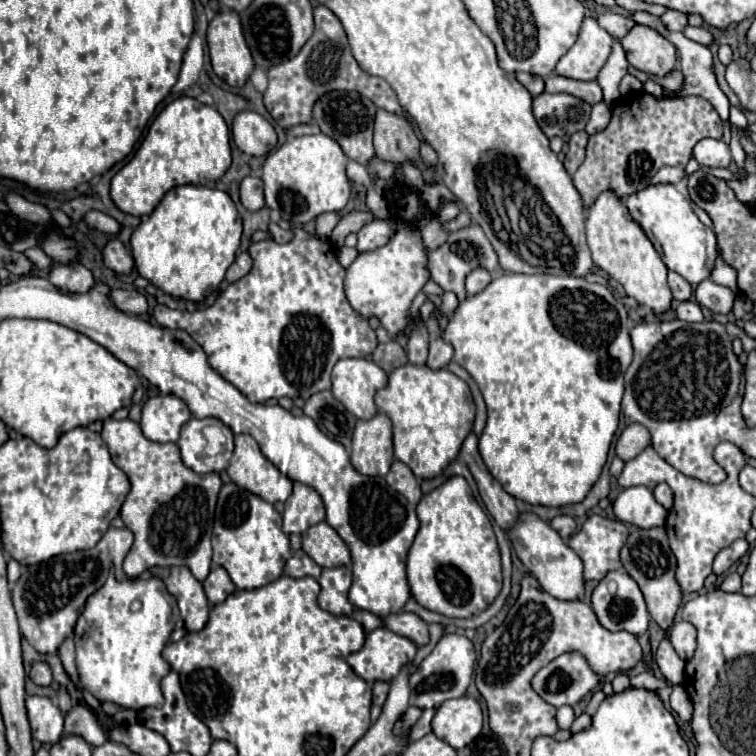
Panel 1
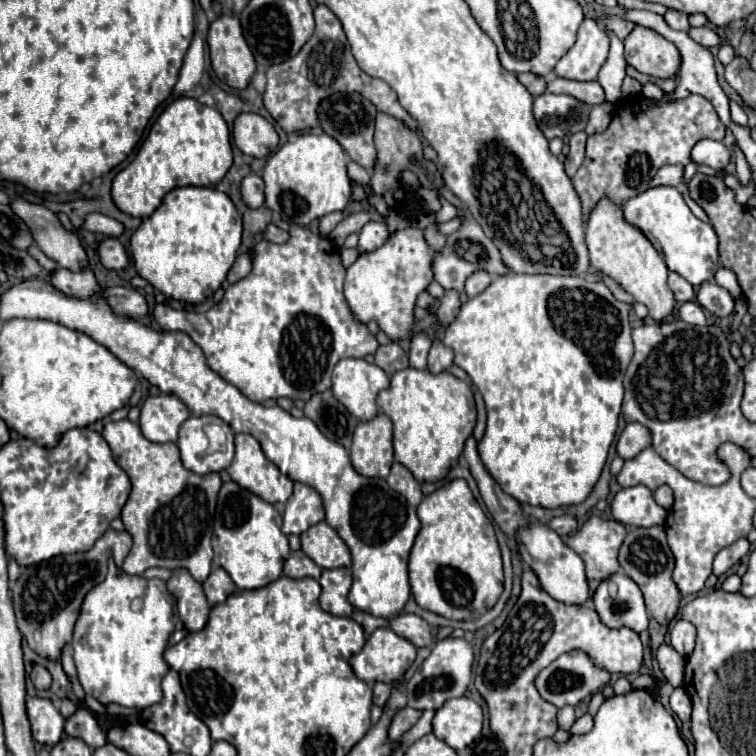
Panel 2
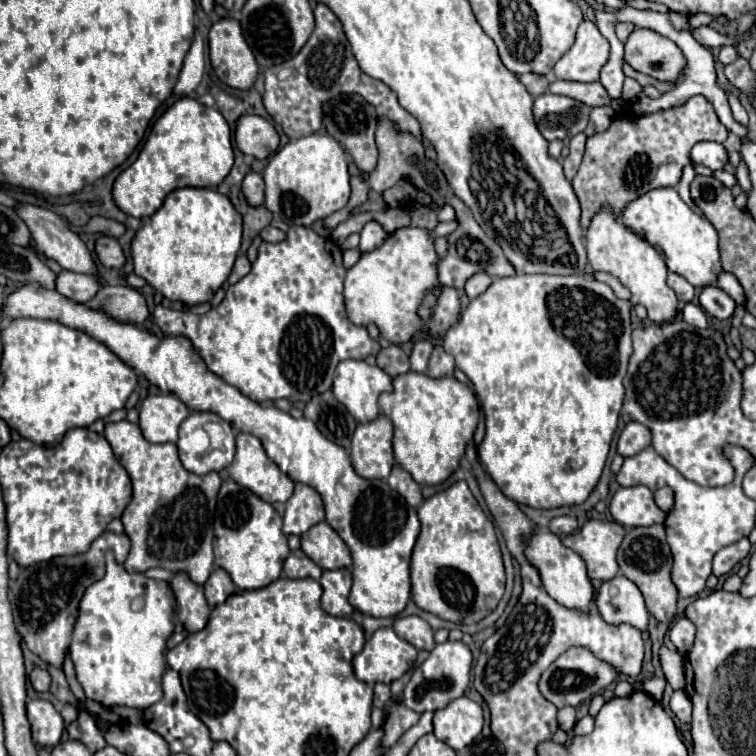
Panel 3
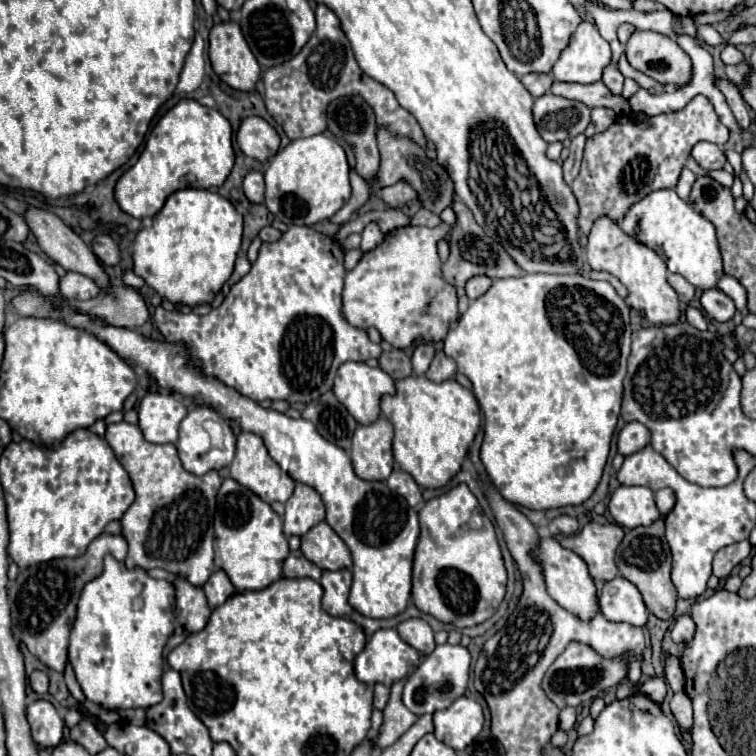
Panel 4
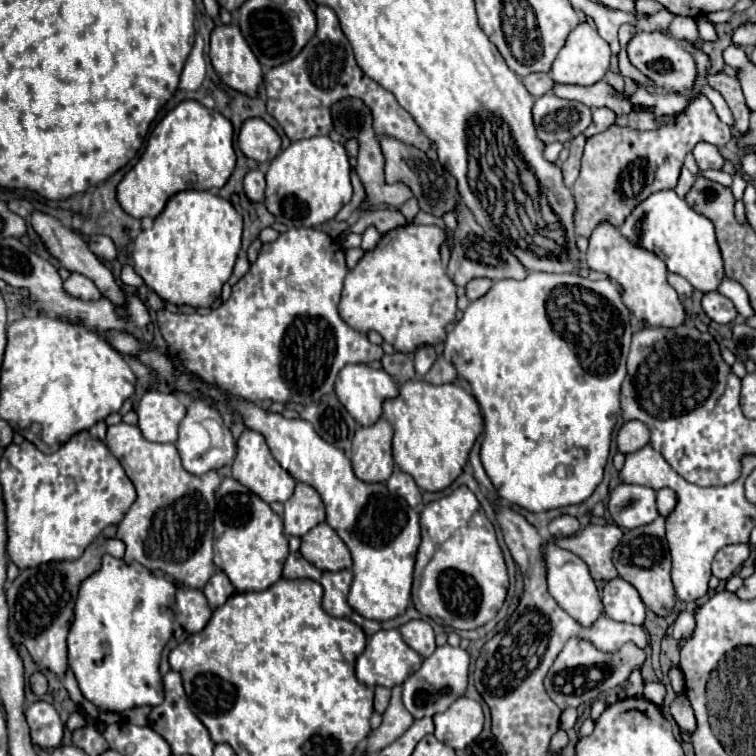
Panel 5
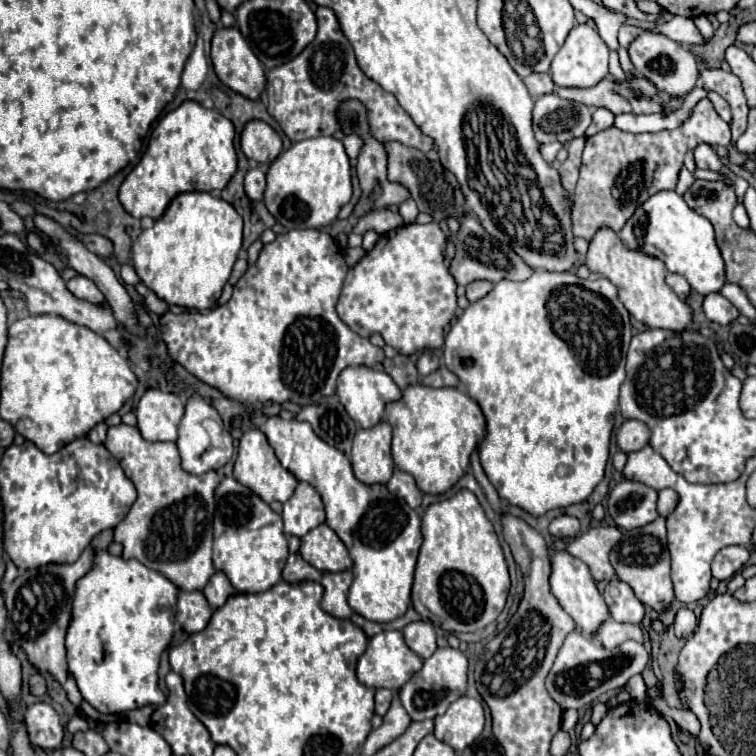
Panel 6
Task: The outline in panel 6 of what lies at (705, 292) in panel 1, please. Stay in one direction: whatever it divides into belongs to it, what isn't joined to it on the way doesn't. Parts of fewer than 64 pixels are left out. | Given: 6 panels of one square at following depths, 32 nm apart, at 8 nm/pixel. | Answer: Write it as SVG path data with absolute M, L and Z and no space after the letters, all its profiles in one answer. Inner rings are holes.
M708 294L704 298L704 312L708 316L708 320L718 322L718 324L732 324L740 312L734 304L730 304L722 294Z

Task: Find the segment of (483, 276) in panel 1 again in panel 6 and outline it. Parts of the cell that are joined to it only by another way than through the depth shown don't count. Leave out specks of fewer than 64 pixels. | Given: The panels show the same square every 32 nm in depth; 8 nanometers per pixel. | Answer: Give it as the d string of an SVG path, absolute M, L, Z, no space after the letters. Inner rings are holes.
M478 280L478 282L472 282L472 284L468 284L466 286L466 298L470 300L470 302L476 302L476 300L480 300L480 298L484 298L490 290L492 290L492 282L486 282L486 280Z

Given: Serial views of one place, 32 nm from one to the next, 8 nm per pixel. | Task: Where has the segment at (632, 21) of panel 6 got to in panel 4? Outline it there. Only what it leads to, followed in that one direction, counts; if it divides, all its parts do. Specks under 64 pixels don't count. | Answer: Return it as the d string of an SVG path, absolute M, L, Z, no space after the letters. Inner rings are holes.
M676 18L674 20L674 32L680 36L684 34L690 38L696 38L696 24L692 18Z

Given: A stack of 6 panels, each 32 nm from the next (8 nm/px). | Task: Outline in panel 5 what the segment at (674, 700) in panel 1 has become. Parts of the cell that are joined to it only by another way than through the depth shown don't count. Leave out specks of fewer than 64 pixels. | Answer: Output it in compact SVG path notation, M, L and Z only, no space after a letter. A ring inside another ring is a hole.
M678 694L678 700L669 707L669 715L676 720L676 724L684 730L684 732L696 732L696 718L692 708L688 706L688 700L684 698L684 694Z

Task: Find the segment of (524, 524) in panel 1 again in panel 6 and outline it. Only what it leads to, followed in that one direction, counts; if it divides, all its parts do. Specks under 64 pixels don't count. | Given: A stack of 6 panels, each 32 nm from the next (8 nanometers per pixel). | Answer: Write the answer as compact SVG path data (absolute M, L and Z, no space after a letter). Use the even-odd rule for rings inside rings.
M554 552L552 556L552 574L550 574L550 588L552 594L558 598L560 606L574 618L576 626L586 636L596 636L600 626L610 618L610 610L602 598L602 594L596 588L596 582L592 580L592 574L588 572L588 566L582 560L576 560L568 552Z

